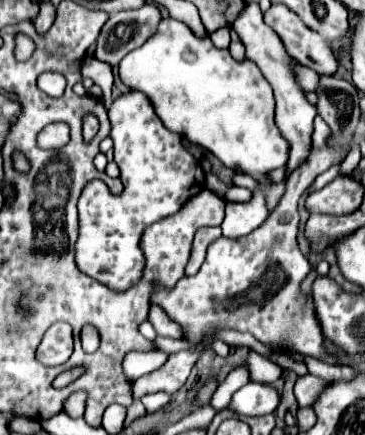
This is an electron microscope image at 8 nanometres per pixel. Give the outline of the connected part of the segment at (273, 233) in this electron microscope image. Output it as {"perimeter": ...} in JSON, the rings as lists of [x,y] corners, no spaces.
{"perimeter":[[[315,117],[309,155],[289,175],[285,193],[265,227],[259,227],[253,235],[243,239],[219,237],[213,245],[209,245],[205,263],[193,277],[181,279],[181,283],[173,289],[161,285],[153,287],[149,303],[159,305],[175,323],[185,327],[185,331],[189,331],[187,339],[193,343],[215,333],[217,329],[237,329],[255,335],[261,343],[273,349],[311,355],[329,365],[339,363],[337,355],[331,355],[325,347],[313,295],[305,295],[301,291],[301,283],[307,279],[311,265],[297,243],[299,197],[319,173],[327,171],[335,163],[341,163],[349,151],[349,147],[327,147],[327,135],[329,127],[321,117]]]}

